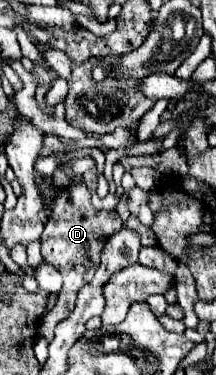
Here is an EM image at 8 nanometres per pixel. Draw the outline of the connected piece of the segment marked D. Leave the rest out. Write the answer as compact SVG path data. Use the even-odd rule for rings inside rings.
M96 170L84 174L84 180L72 180L72 184L66 186L64 190L60 190L60 194L54 200L54 206L48 216L48 222L44 224L44 234L42 234L40 242L42 242L44 262L58 268L58 272L64 276L64 284L62 284L62 290L58 292L56 306L42 318L40 334L48 342L54 336L54 326L60 320L64 320L64 316L68 316L68 312L72 312L78 290L84 284L88 284L88 280L92 280L92 276L96 272L96 264L100 262L100 252L102 252L102 244L98 242L98 238L102 234L112 236L112 232L118 232L122 228L122 218L118 212L114 212L116 202L118 202L118 198L114 194L108 194L104 198L100 198L96 194ZM90 194L92 194L92 204L100 210L96 210L90 204ZM104 210L112 210L112 212L104 212Z

